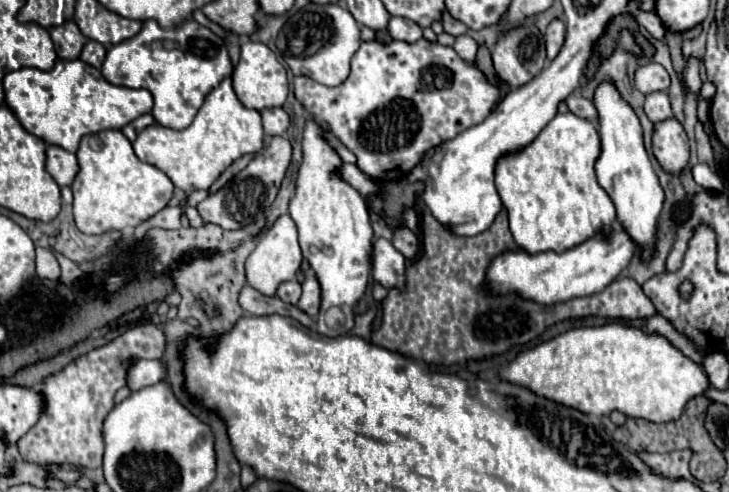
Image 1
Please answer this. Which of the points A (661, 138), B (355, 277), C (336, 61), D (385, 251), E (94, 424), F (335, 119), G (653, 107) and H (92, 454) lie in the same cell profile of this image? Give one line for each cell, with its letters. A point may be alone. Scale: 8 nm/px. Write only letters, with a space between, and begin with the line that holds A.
A
B
C
D
E H
F
G

